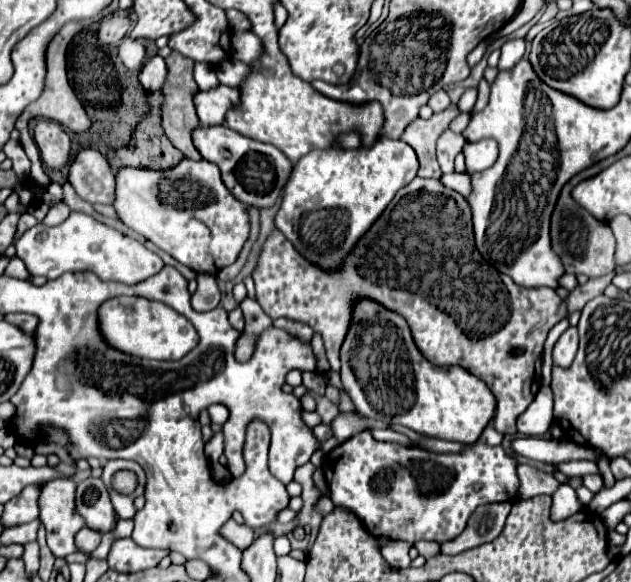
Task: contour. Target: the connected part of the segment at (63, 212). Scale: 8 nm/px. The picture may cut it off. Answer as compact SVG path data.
M59 202L54 205L54 207L50 207L50 211L48 211L48 215L44 217L44 225L48 225L48 227L52 227L52 225L60 225L64 219L67 219L69 216L69 207L64 205L64 202Z

